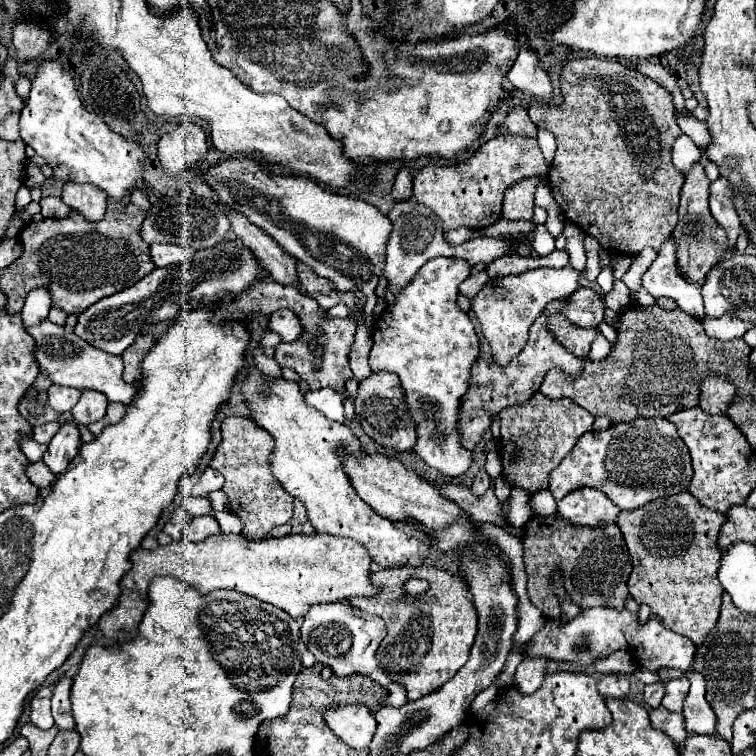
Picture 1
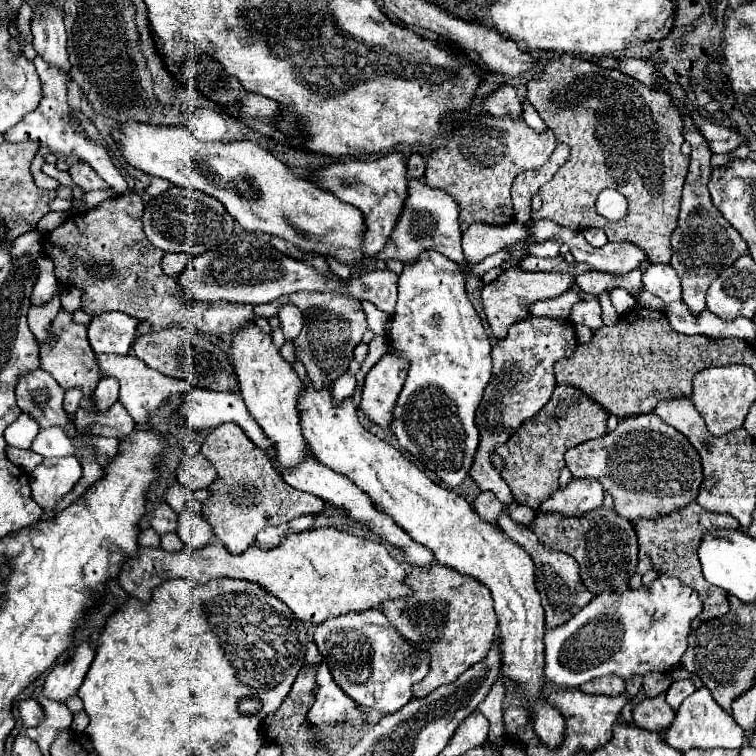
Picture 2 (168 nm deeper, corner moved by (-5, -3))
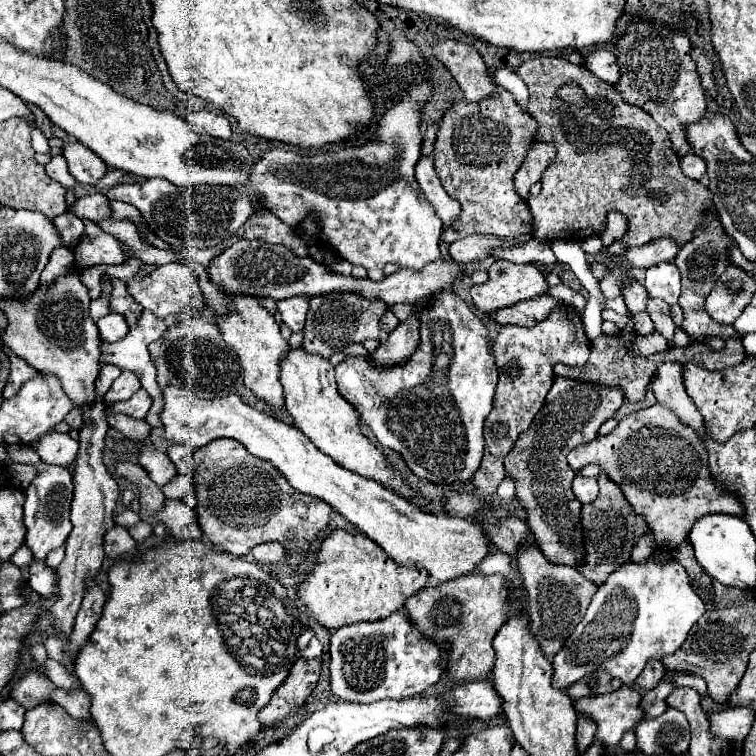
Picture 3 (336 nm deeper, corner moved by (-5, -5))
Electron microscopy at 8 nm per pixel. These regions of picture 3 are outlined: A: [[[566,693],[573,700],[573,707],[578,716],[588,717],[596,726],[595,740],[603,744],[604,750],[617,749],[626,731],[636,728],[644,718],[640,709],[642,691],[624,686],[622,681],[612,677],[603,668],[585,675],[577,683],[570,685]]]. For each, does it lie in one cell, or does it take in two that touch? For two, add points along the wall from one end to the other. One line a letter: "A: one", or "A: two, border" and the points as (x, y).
A: two, border (622, 684), (611, 692), (594, 696), (580, 696), (573, 700)

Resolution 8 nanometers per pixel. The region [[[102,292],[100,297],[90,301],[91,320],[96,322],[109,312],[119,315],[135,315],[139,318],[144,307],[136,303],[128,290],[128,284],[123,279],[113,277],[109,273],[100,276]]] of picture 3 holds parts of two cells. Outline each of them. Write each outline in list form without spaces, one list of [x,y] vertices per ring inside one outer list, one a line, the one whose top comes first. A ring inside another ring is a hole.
[[[109,273],[100,276],[101,284],[108,282],[111,284],[111,291],[109,294],[109,310],[112,313],[119,315],[135,315],[139,318],[143,313],[144,307],[136,303],[133,296],[128,290],[128,284],[123,279],[113,277]]]
[[[105,282],[102,284],[102,292],[100,297],[90,301],[90,316],[91,320],[96,322],[104,315],[108,315],[109,310],[109,294],[111,291],[111,284]]]

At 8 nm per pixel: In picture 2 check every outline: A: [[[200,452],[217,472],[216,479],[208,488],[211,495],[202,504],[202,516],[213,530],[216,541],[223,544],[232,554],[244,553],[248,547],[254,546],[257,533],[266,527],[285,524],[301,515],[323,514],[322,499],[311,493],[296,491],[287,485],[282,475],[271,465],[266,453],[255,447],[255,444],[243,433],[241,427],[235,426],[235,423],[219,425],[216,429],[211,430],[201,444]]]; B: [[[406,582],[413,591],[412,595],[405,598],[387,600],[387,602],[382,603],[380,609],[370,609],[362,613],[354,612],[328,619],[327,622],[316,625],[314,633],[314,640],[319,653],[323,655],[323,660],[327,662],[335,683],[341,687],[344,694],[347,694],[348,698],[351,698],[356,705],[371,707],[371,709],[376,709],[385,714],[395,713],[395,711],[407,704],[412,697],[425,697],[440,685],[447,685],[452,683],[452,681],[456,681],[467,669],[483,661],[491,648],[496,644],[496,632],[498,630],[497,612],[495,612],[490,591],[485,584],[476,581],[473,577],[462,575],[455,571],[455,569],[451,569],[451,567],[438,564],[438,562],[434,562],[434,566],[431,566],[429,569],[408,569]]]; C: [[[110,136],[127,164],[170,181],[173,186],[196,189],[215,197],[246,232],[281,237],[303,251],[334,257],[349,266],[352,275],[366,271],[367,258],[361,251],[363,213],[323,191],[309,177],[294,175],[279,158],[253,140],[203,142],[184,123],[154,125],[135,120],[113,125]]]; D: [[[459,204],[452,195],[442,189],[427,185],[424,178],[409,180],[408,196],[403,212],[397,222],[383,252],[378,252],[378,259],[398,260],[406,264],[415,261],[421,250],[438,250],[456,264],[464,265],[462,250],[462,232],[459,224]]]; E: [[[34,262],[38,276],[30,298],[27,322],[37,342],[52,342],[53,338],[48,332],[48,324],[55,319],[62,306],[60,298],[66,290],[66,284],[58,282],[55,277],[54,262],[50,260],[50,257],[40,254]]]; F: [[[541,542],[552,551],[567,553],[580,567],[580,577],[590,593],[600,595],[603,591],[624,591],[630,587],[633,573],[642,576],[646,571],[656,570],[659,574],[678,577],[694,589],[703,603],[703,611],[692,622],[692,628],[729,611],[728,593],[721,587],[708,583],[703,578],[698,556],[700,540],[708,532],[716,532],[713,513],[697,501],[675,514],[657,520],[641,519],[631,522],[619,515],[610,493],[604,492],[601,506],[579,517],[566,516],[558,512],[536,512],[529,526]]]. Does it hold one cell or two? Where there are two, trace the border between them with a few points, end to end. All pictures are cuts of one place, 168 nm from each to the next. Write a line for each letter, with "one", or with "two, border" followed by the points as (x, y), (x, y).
A: one
B: two, border (379, 609), (408, 642), (429, 654), (428, 670), (412, 688), (413, 696)
C: one
D: one
E: two, border (58, 282), (55, 285), (55, 293), (49, 299), (41, 303), (30, 302)
F: two, border (633, 522), (638, 545), (636, 571)

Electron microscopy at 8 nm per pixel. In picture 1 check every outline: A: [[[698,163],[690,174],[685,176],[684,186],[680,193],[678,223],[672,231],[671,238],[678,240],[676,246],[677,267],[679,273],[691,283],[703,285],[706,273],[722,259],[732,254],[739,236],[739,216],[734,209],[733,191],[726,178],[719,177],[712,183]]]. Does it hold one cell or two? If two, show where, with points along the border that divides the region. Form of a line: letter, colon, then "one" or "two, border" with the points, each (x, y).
A: two, border (710, 182), (708, 186), (709, 212), (722, 228), (726, 244), (730, 249)

